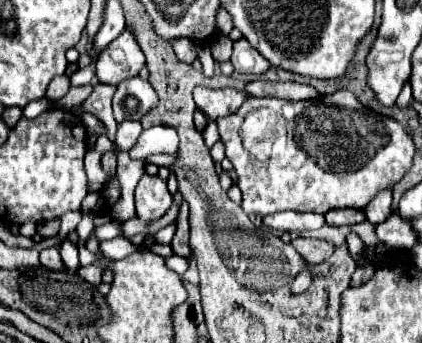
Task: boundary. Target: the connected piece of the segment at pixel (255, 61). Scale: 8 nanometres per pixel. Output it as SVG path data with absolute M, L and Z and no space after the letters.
M245 37L233 43L231 63L235 65L237 73L255 73L255 75L261 75L271 67L271 63L257 49L253 49Z

